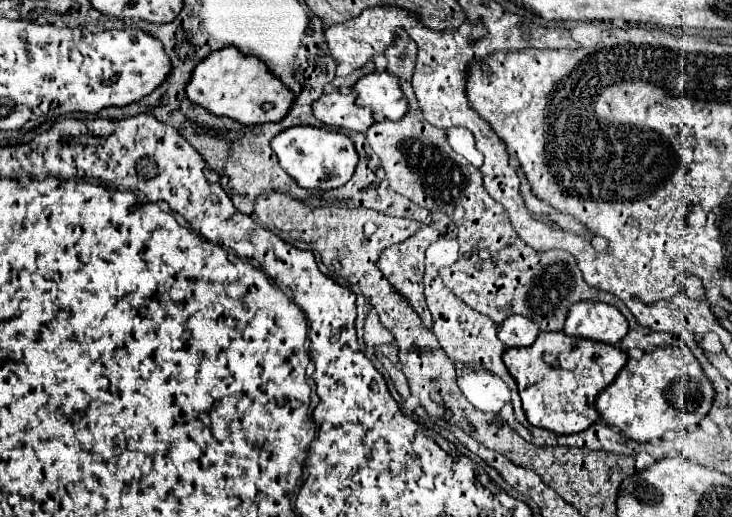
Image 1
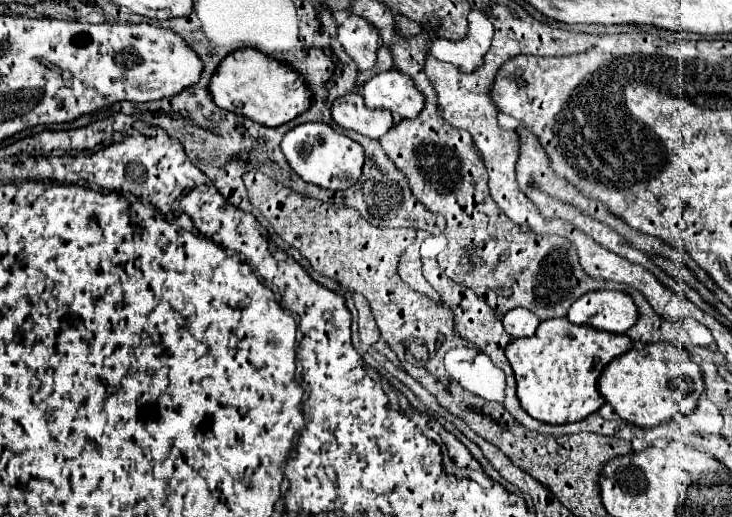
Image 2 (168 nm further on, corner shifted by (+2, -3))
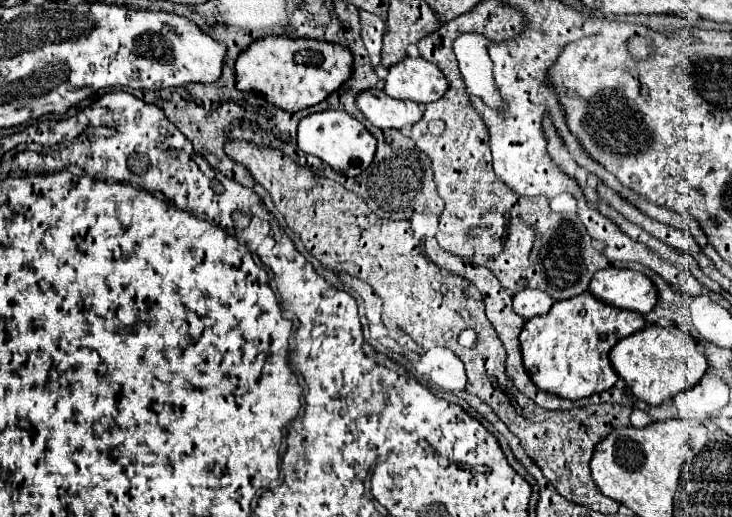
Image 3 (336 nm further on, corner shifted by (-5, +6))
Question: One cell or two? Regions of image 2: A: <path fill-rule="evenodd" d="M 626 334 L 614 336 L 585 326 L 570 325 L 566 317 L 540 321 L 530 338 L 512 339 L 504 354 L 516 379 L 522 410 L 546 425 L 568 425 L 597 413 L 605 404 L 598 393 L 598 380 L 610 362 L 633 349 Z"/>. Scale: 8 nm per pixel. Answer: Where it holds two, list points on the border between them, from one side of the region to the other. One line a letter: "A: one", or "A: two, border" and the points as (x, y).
A: one

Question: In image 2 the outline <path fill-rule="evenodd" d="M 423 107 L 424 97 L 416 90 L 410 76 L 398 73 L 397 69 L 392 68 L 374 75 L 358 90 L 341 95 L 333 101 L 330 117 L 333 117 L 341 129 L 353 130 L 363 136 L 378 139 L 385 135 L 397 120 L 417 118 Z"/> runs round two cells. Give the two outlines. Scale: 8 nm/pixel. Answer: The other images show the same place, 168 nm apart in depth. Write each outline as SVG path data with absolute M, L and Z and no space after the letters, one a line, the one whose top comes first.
M397 69L374 75L358 90L367 108L390 110L396 120L417 118L424 107L413 80Z
M359 90L333 101L330 117L341 129L353 130L372 139L381 138L397 121L390 110L367 108Z

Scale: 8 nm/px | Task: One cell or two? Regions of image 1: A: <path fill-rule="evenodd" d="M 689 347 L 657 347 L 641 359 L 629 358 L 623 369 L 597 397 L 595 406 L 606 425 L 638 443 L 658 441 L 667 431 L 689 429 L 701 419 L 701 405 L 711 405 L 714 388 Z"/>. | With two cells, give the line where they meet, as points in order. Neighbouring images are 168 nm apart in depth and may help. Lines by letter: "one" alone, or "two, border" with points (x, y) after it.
A: one

